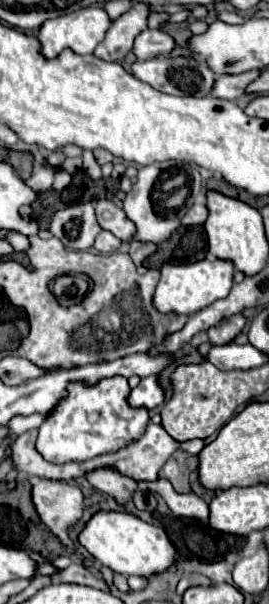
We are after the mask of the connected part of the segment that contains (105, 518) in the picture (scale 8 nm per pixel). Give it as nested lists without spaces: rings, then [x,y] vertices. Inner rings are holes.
[[[99,510],[91,516],[85,528],[79,532],[77,542],[103,566],[123,576],[151,576],[167,570],[175,562],[175,548],[171,546],[165,530],[155,524],[147,524],[129,512]]]

